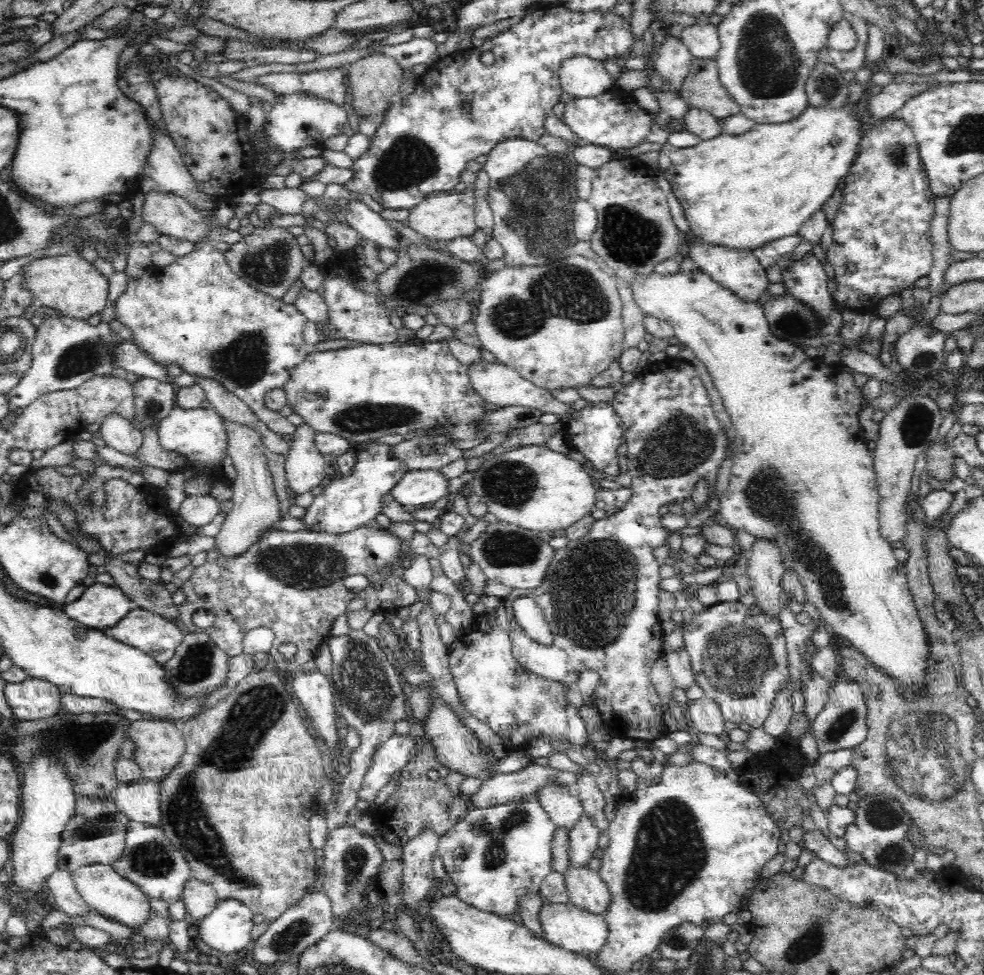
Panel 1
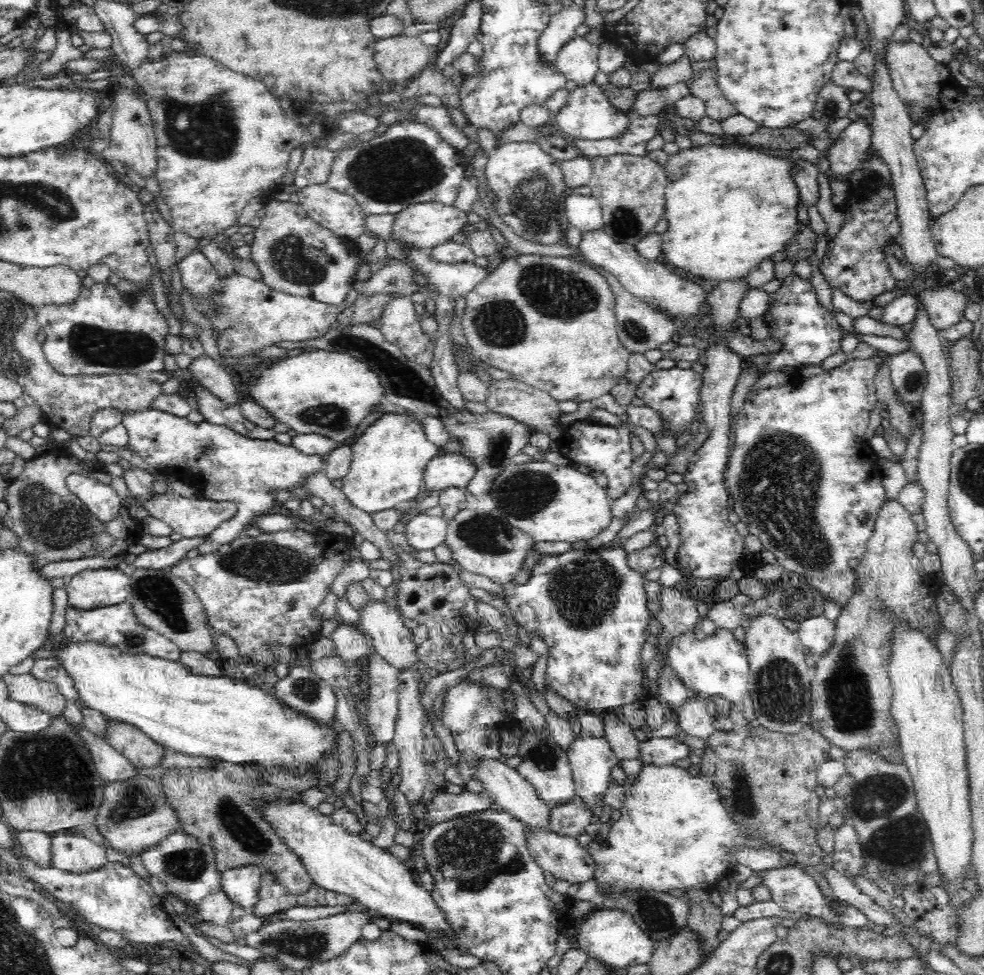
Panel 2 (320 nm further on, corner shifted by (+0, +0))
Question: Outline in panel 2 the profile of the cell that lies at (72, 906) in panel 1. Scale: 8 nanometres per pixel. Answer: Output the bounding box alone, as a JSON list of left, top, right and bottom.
[15,830,52,867]

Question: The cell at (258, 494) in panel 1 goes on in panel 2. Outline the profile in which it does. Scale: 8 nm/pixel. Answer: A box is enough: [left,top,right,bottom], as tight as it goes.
[187,354,239,404]

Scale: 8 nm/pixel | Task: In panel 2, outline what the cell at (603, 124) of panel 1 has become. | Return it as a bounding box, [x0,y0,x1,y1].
[552,82,631,140]

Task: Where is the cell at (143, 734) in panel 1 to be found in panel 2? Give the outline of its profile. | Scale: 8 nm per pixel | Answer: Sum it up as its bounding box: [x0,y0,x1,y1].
[106,721,165,768]

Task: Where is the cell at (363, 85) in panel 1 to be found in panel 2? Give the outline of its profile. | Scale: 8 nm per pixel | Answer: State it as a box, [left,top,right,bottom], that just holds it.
[374,35,433,83]

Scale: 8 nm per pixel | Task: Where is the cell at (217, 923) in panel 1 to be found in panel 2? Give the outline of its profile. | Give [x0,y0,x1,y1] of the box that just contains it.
[221,867,264,912]

